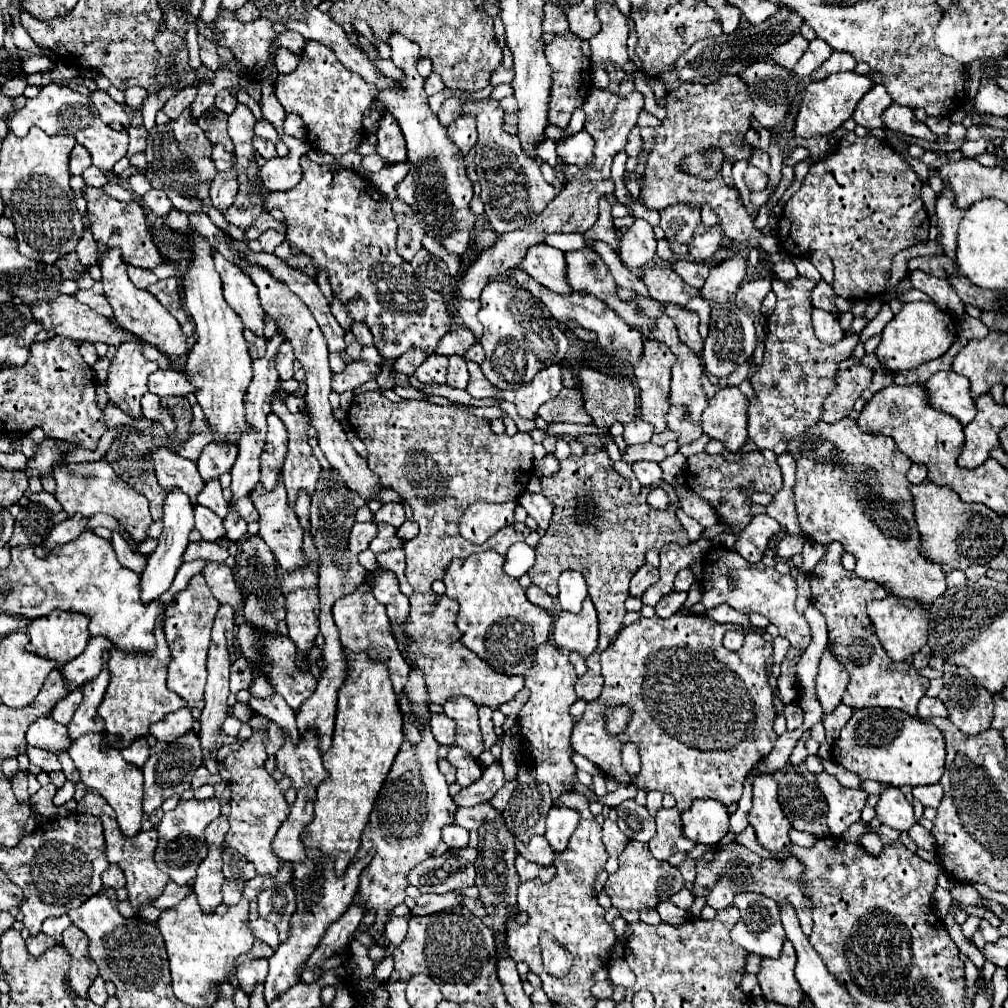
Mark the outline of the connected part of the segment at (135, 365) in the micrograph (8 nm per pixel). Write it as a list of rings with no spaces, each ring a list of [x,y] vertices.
[[[128,341],[118,347],[116,355],[112,357],[106,387],[110,401],[134,419],[142,417],[140,399],[144,393],[148,393],[148,375],[158,369],[158,363],[148,361],[140,347],[142,341]]]

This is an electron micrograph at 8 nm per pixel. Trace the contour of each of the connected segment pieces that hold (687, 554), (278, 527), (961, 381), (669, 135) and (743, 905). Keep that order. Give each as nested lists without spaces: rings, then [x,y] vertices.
[[[700,537],[696,543],[690,543],[686,547],[670,543],[668,547],[662,549],[660,553],[660,581],[654,583],[644,595],[642,595],[642,603],[644,605],[655,607],[656,603],[664,597],[670,595],[674,591],[674,577],[678,571],[690,567],[692,561],[704,558],[706,551],[712,547],[710,539]]]
[[[280,479],[280,483],[276,483],[276,487],[272,491],[264,491],[264,487],[260,487],[260,483],[254,487],[254,491],[250,491],[248,495],[254,503],[254,507],[260,513],[260,531],[258,535],[264,539],[264,543],[272,549],[272,553],[276,555],[278,563],[282,565],[282,569],[286,571],[294,571],[306,565],[304,555],[302,555],[302,527],[296,519],[296,513],[288,507],[288,497],[286,497],[286,489],[284,483]]]
[[[940,371],[924,383],[924,389],[930,407],[956,417],[962,425],[974,419],[976,405],[970,397],[970,383],[966,377],[954,371]]]
[[[728,75],[726,79],[720,79],[712,85],[684,83],[680,89],[670,91],[666,97],[668,117],[662,121],[660,127],[654,129],[656,145],[648,155],[640,203],[644,203],[650,209],[664,209],[670,203],[696,203],[698,207],[708,203],[716,211],[720,227],[728,239],[732,239],[734,243],[754,239],[758,233],[754,231],[754,223],[738,197],[738,191],[730,189],[722,181],[722,175],[704,181],[694,175],[684,175],[678,169],[678,163],[684,155],[706,151],[710,147],[720,147],[724,157],[732,161],[748,159],[752,147],[744,141],[744,135],[750,129],[752,109],[754,103],[748,97],[748,87],[744,87],[744,81],[736,79],[736,75]]]
[[[738,893],[734,899],[734,905],[740,911],[740,921],[734,925],[730,937],[734,943],[744,947],[746,951],[756,953],[758,957],[778,957],[782,951],[782,943],[786,939],[782,923],[780,923],[780,909],[776,901],[758,895],[758,893]]]

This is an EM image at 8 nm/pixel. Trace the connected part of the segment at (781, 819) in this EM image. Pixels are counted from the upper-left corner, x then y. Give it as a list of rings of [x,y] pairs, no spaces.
[[[758,775],[752,781],[752,809],[748,821],[756,829],[758,843],[782,859],[782,853],[790,847],[788,831],[792,825],[778,803],[778,783],[772,775]]]

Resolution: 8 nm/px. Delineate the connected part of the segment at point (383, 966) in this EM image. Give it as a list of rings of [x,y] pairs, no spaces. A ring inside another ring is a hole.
[[[392,955],[388,956],[378,964],[372,974],[372,979],[376,981],[385,982],[390,978],[390,975],[394,971],[394,960]]]

